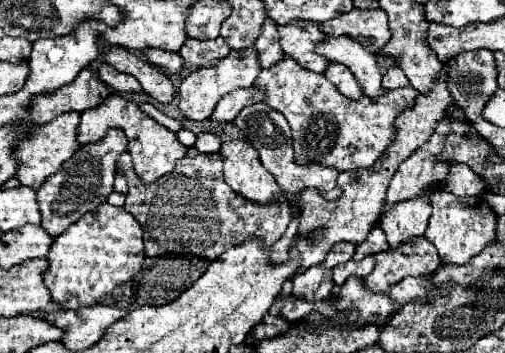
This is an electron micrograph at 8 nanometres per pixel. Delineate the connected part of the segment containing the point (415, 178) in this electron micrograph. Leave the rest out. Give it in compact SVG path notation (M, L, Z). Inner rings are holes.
M441 121L431 139L421 149L417 149L407 161L401 163L387 189L381 213L397 205L397 201L409 201L409 197L419 197L419 193L425 193L427 185L443 181L447 177L449 163L437 161L437 155L445 145L447 133L449 133L449 123Z

